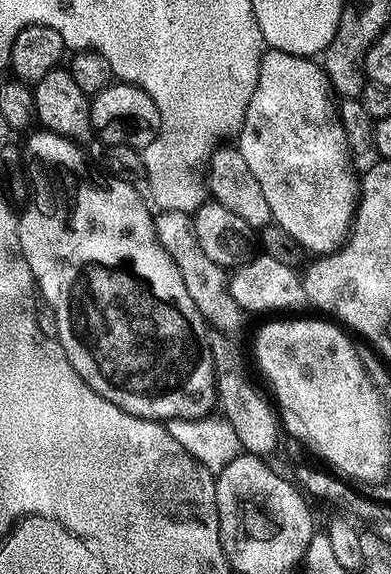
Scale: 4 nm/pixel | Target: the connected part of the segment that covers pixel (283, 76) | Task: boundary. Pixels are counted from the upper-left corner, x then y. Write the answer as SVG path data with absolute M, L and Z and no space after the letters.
M269 49L261 57L255 95L251 95L251 103L247 103L243 127L235 138L235 147L243 155L247 167L255 171L255 180L271 206L273 221L313 255L334 253L345 244L359 200L359 173L353 170L349 137L337 114L336 103L329 77L314 58Z

